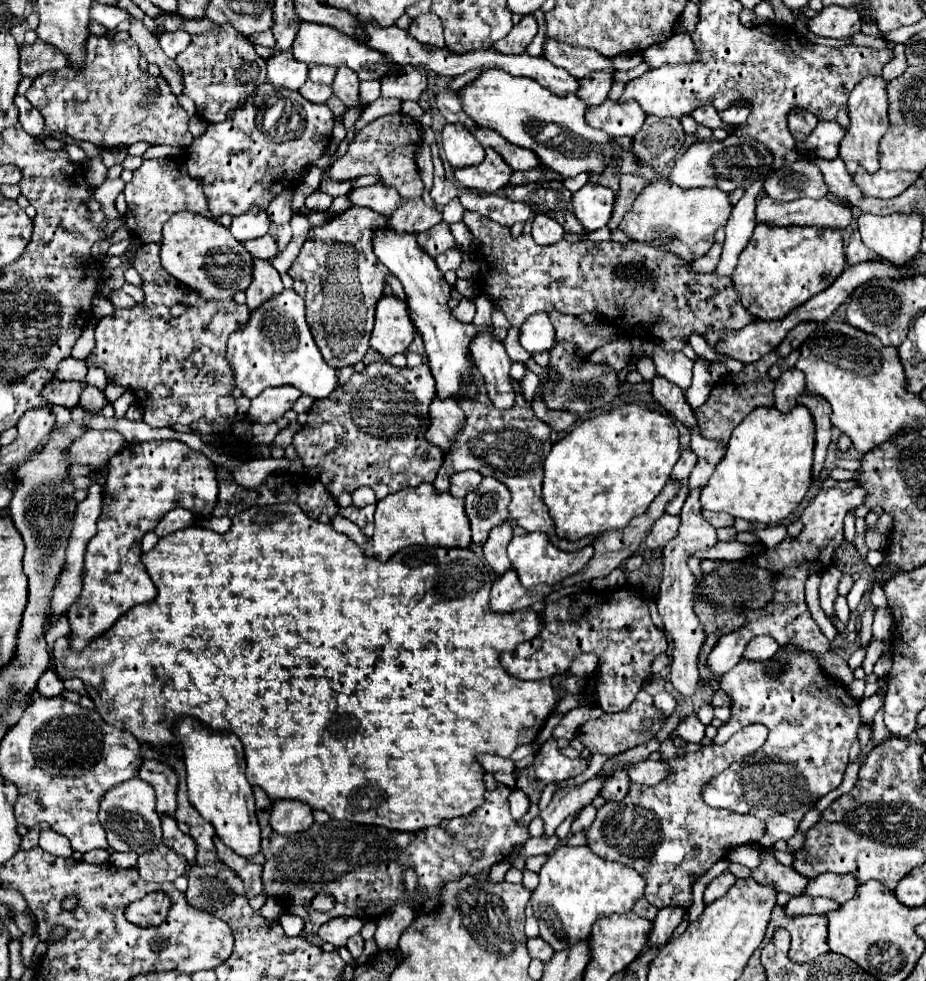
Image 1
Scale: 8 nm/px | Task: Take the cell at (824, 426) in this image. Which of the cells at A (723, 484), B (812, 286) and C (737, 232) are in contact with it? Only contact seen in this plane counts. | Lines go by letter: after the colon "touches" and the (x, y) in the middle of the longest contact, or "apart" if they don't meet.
A: touches (814, 435)
B: apart
C: apart

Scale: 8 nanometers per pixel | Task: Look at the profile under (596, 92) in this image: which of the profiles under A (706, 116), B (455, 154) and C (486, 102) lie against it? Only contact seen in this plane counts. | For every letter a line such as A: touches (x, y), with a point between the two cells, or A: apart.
A: apart
B: apart
C: touches (580, 99)

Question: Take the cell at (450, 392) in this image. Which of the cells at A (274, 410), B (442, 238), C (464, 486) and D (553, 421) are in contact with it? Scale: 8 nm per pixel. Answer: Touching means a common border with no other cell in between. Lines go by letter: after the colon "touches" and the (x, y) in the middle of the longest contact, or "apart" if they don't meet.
A: apart
B: touches (422, 250)
C: apart
D: apart

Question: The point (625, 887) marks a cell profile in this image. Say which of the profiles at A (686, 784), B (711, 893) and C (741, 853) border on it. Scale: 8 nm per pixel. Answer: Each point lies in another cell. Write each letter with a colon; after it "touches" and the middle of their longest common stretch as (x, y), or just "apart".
A: touches (620, 863)
B: apart
C: apart

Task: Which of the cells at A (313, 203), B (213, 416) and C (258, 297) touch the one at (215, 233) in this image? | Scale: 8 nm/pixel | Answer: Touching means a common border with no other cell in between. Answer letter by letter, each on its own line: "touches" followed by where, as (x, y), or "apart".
A: apart
B: touches (163, 266)
C: touches (251, 276)

